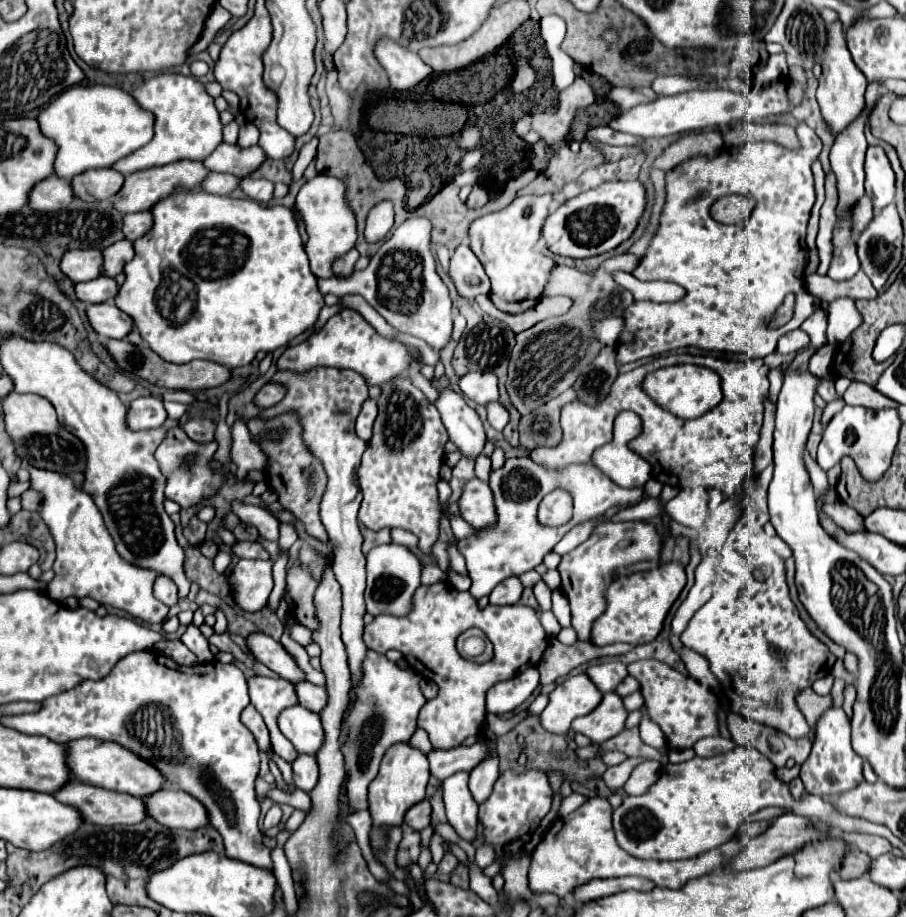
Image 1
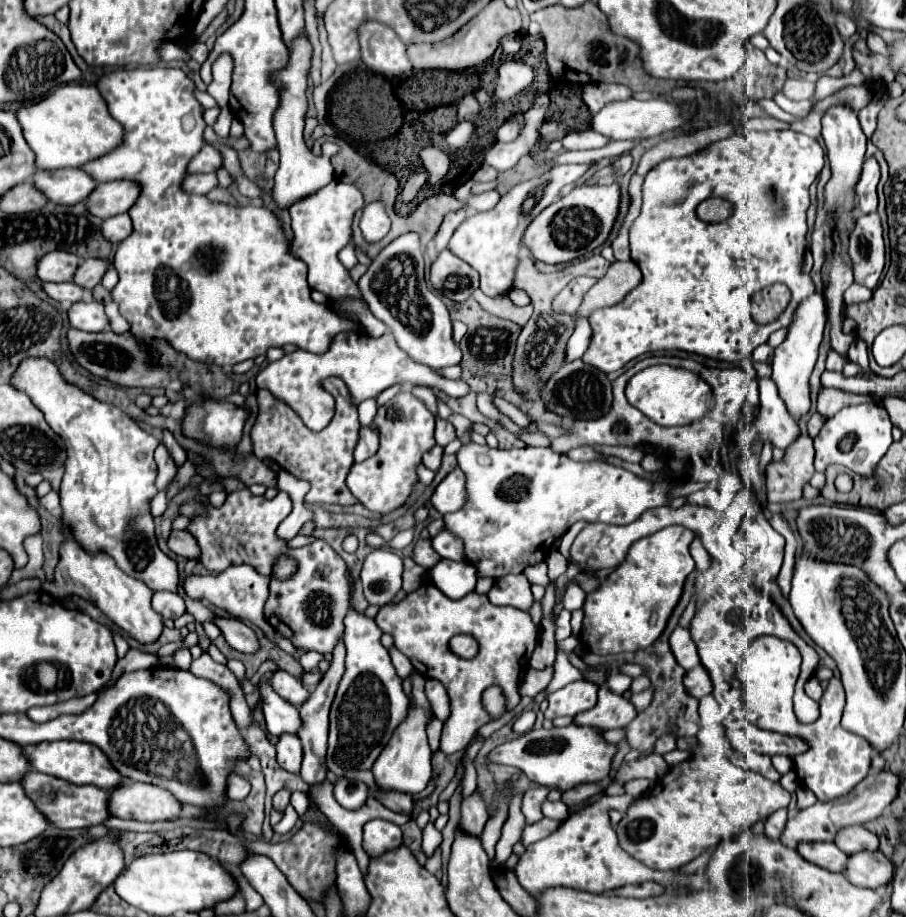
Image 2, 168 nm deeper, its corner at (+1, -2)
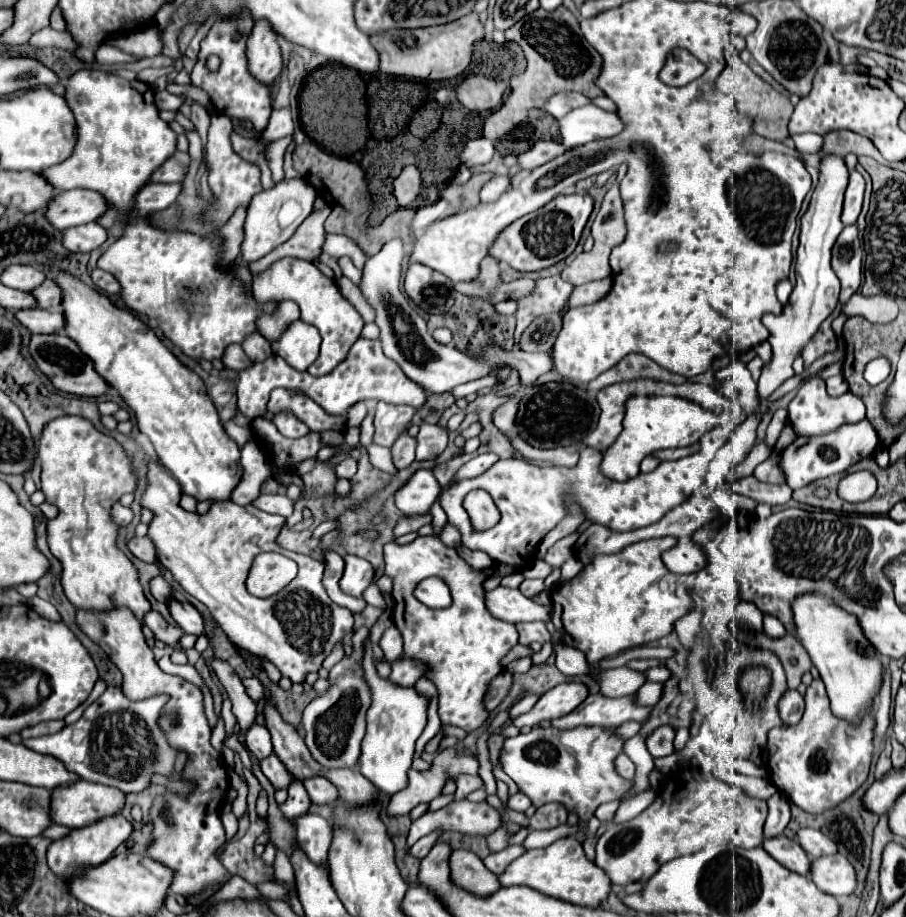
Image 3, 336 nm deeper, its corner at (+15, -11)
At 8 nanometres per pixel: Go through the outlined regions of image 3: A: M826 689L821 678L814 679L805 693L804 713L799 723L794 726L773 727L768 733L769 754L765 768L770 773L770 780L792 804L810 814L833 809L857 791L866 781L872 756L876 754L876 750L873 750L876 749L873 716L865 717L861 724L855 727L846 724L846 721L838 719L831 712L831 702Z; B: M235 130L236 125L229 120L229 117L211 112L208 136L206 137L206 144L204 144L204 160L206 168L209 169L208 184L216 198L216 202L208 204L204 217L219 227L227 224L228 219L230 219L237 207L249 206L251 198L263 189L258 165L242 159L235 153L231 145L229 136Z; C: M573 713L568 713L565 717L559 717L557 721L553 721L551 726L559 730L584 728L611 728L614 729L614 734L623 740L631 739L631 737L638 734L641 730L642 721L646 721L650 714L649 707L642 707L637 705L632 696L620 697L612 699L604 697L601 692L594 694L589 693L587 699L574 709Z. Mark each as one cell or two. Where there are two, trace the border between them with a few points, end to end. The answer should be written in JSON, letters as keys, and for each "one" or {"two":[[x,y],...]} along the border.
{"A":"one","B":"one","C":{"two":[[641,722],[628,720],[615,730]]}}

